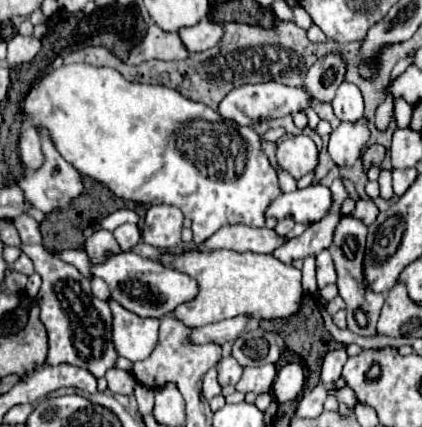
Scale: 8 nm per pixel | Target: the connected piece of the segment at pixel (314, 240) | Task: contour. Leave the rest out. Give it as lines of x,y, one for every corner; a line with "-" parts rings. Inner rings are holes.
328,213
324,219
310,225
300,237
294,237
282,247
278,247
278,251
274,251
272,255
286,265
290,265
296,259
318,255
322,249
326,249
332,243
332,229
334,229
334,223
338,223
338,219
340,215

